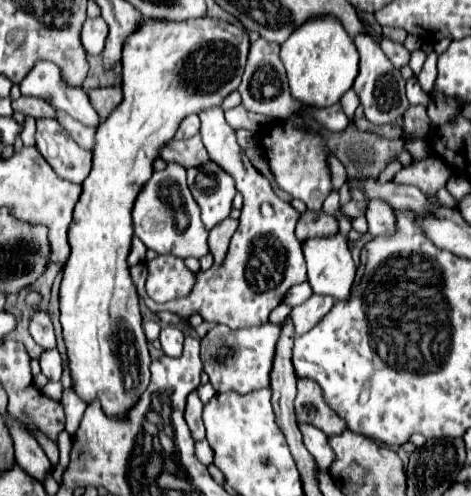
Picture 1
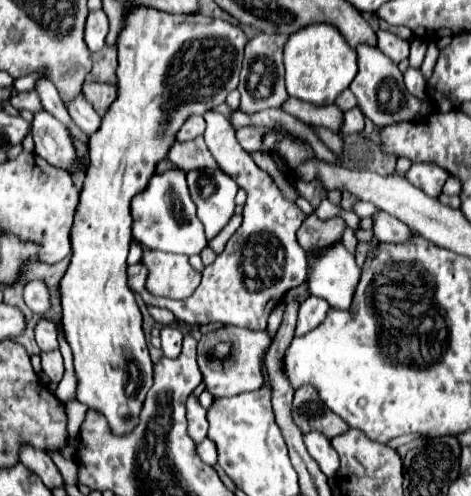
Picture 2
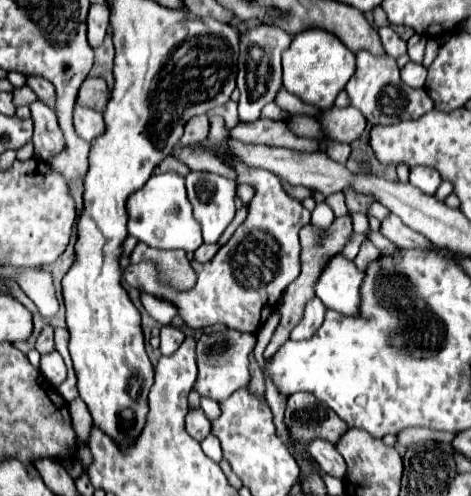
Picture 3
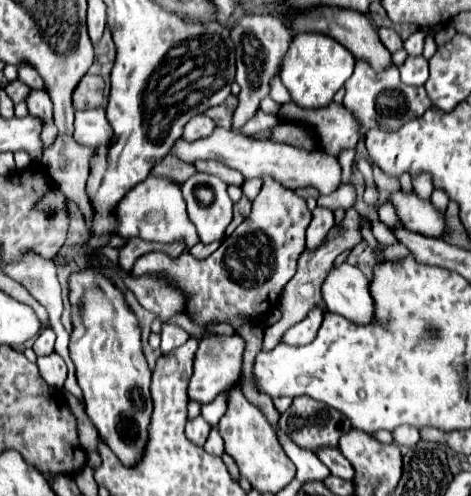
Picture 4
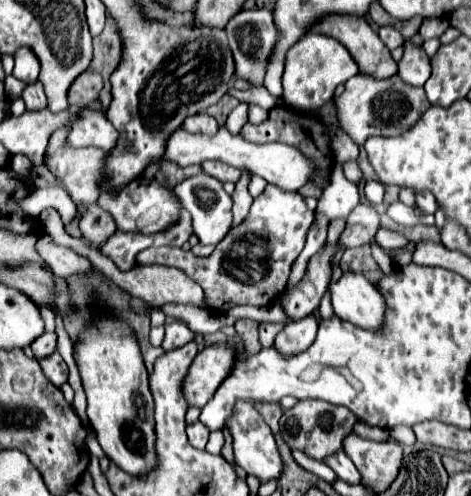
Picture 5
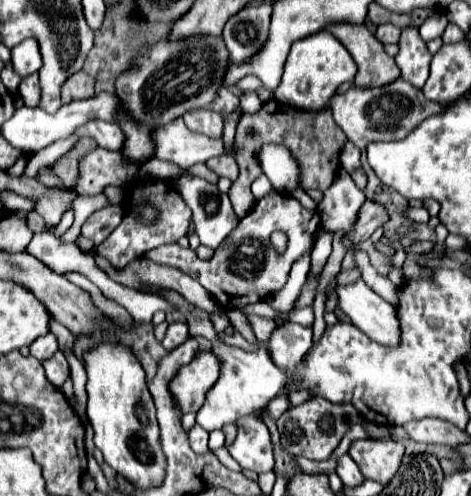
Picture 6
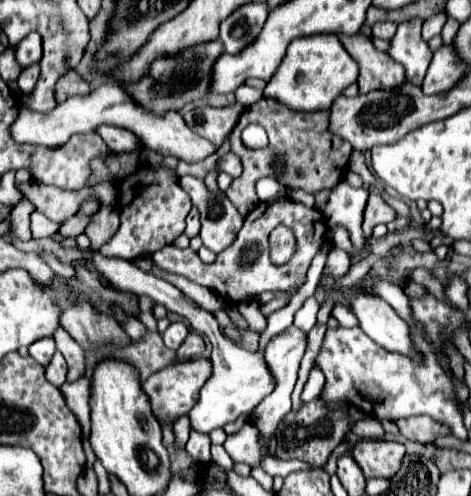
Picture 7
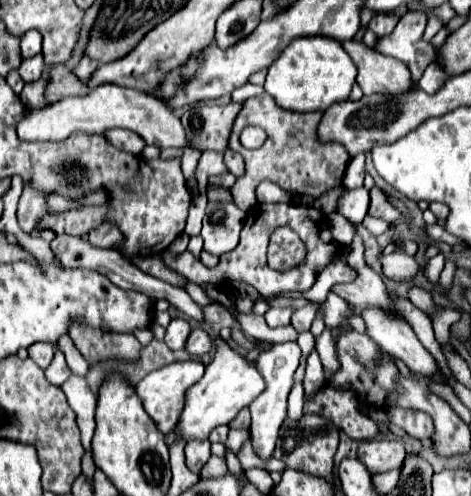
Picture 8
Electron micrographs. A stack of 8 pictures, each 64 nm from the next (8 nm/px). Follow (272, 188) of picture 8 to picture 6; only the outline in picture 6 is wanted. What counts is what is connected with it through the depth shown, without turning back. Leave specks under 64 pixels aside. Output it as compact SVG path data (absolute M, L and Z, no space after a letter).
M258 176L256 180L254 180L254 198L262 198L268 190L272 190L272 184L268 182L268 178L266 176Z

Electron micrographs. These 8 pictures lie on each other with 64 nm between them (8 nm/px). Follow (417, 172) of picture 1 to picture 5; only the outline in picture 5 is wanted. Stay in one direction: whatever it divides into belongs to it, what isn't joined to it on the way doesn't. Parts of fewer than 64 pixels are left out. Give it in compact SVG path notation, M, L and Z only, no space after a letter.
M418 192L416 194L416 204L420 208L424 208L426 214L434 214L436 212L436 198L432 196L432 192Z

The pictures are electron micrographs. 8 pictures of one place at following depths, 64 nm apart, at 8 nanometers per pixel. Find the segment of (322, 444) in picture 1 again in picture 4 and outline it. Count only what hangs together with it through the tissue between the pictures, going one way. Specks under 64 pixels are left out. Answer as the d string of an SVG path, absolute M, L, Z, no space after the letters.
M322 446L314 454L320 458L320 462L324 466L328 466L328 470L330 470L332 476L338 476L338 478L344 478L344 480L352 480L354 478L352 464L342 456L342 452L338 448Z

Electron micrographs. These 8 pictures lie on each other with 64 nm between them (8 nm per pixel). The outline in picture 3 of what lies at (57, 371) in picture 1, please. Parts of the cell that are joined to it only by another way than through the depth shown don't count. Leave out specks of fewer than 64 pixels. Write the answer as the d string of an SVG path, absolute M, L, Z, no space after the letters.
M54 350L52 354L44 354L44 356L42 356L40 372L42 372L42 376L44 376L52 386L58 386L58 384L64 382L64 378L66 378L66 364L64 364L62 356Z

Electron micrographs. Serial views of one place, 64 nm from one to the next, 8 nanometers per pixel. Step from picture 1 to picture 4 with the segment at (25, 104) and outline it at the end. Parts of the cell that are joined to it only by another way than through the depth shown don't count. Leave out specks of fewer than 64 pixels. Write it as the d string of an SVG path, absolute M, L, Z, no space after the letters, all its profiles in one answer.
M16 80L16 82L10 82L10 84L6 86L6 92L8 92L8 96L12 98L12 102L14 102L14 104L18 104L18 102L24 102L24 100L28 98L30 88L28 88L24 82Z

